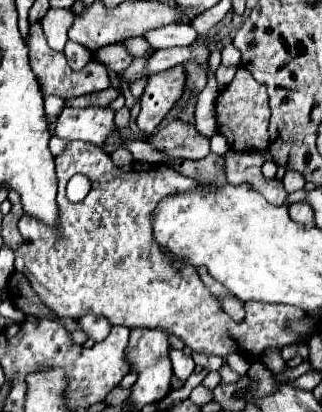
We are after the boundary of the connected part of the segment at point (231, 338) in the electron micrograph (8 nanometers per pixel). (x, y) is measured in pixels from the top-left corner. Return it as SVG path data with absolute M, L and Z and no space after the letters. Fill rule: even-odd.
M70 142L66 152L56 158L58 174L58 204L60 204L60 232L48 232L42 224L36 224L30 216L20 218L20 234L24 238L22 248L16 252L16 270L28 276L34 292L40 300L54 310L58 318L82 318L86 314L104 316L112 326L126 328L150 328L164 330L178 336L186 346L198 354L220 356L226 364L218 370L220 384L236 384L240 376L228 366L230 354L242 354L248 360L262 356L262 352L272 348L282 348L284 344L294 344L302 340L302 334L292 332L290 324L304 320L306 314L300 308L286 304L264 304L264 302L246 302L246 318L236 324L228 314L222 312L218 300L204 288L202 280L196 276L192 266L172 262L170 256L154 240L154 210L158 202L166 196L184 194L188 190L200 190L202 186L192 178L182 176L166 164L148 164L132 162L128 166L114 166L106 152L100 152L94 144ZM74 174L84 174L90 178L92 188L82 202L70 202L66 198L66 180Z

